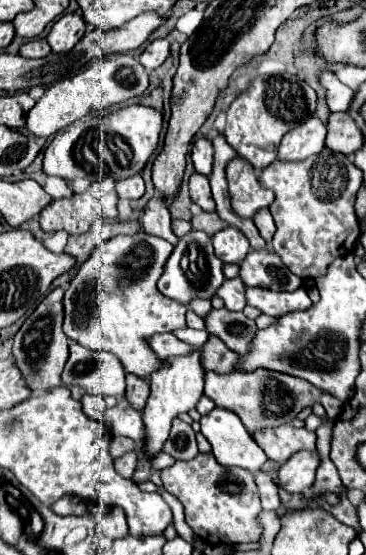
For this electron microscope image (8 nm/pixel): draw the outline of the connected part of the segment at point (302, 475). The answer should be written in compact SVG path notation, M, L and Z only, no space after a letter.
M307 450L293 454L293 458L289 458L289 462L279 468L279 486L295 494L307 494L313 486L319 464L321 456L317 450L313 454Z

